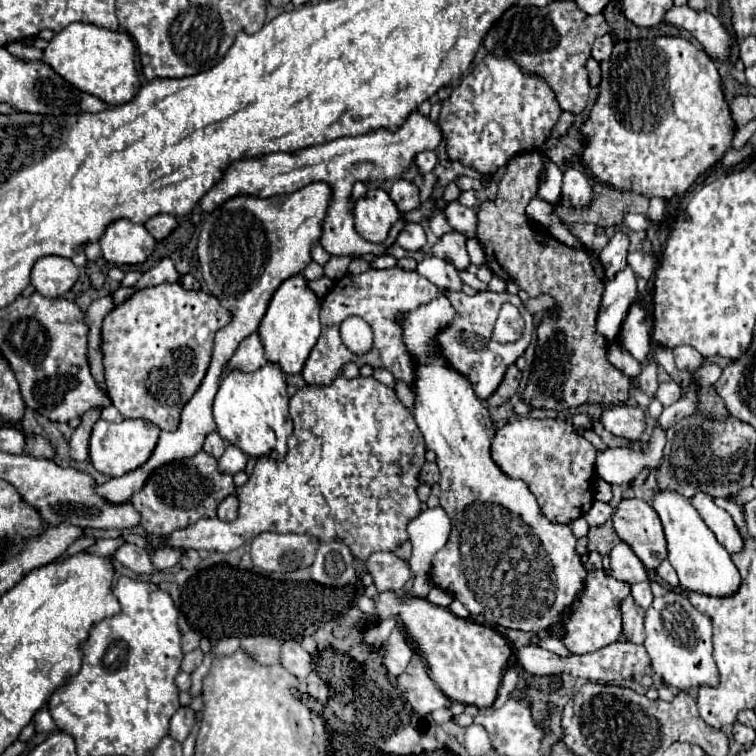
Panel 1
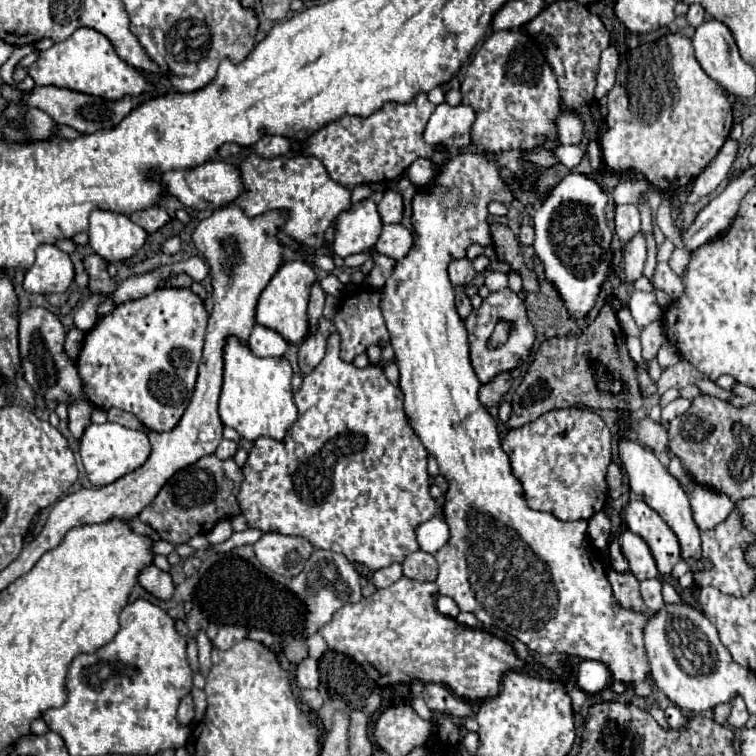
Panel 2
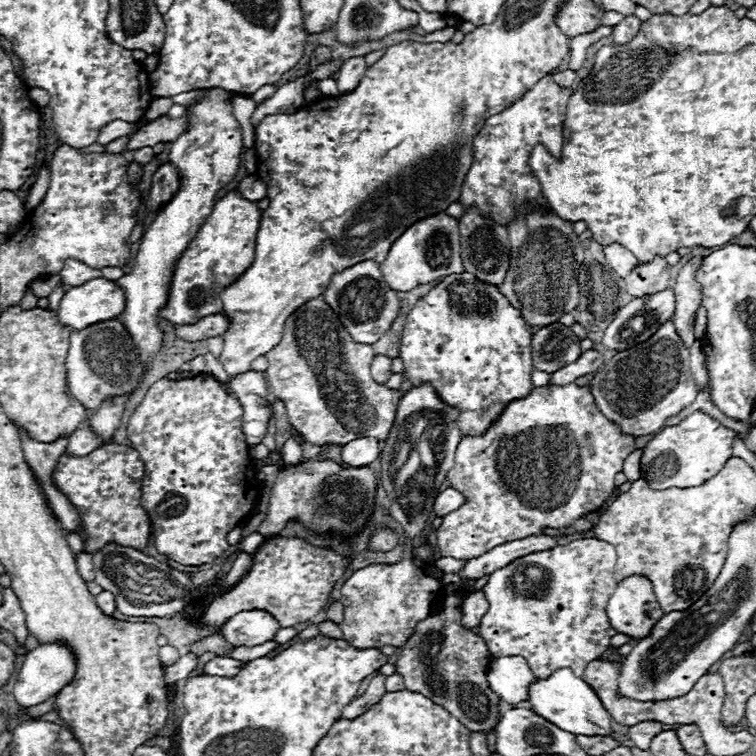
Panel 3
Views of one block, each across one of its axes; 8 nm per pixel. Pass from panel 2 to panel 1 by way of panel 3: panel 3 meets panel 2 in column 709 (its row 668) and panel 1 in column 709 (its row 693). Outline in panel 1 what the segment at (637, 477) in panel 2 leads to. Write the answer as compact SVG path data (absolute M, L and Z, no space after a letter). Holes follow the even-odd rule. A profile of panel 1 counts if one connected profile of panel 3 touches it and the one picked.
M658 490L652 498L652 508L658 512L666 542L668 542L668 560L678 572L680 586L692 592L708 594L708 596L730 596L738 590L740 574L726 548L716 540L712 530L704 524L698 510L678 492L672 490Z

